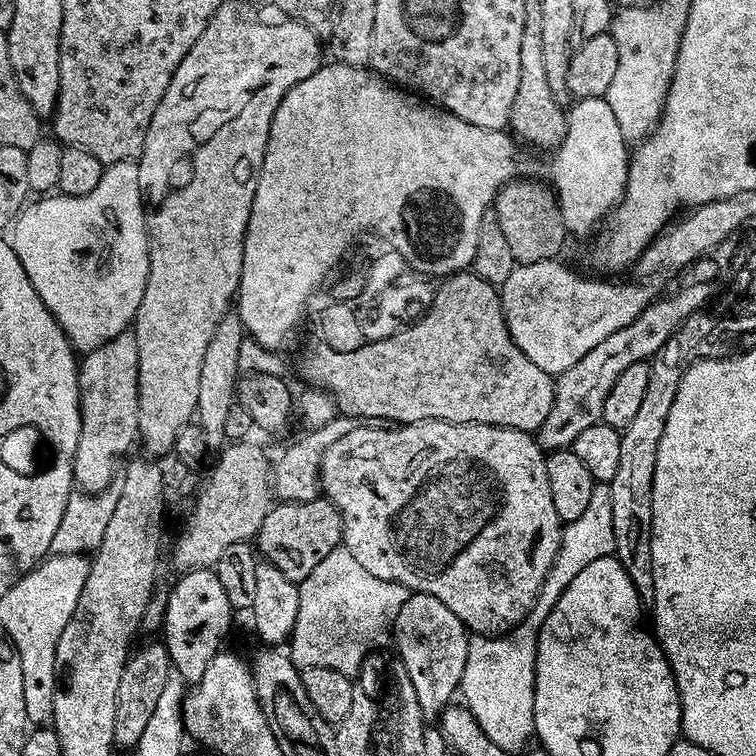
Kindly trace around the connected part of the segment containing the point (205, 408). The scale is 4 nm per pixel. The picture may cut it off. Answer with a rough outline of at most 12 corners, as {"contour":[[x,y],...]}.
{"contour":[[229,310],[206,345],[194,417],[205,449],[225,447],[246,333]]}

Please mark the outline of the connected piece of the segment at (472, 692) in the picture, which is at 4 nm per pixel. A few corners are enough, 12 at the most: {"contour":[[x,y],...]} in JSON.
{"contour":[[609,484],[563,527],[535,606],[473,635],[459,687],[494,746],[534,726],[536,639],[583,567],[613,553]]}

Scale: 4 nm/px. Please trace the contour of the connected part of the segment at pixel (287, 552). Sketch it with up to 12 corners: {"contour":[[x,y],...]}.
{"contour":[[327,498],[269,508],[254,544],[286,578],[341,547]]}

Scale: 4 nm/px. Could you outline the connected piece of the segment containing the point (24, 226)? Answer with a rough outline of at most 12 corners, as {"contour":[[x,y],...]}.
{"contour":[[139,163],[48,194],[10,243],[77,353],[133,327]]}

